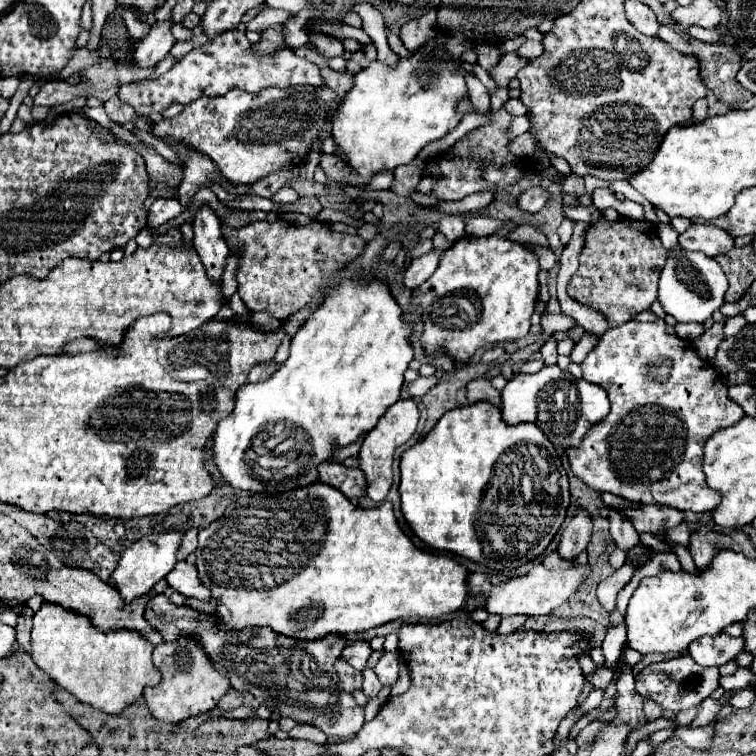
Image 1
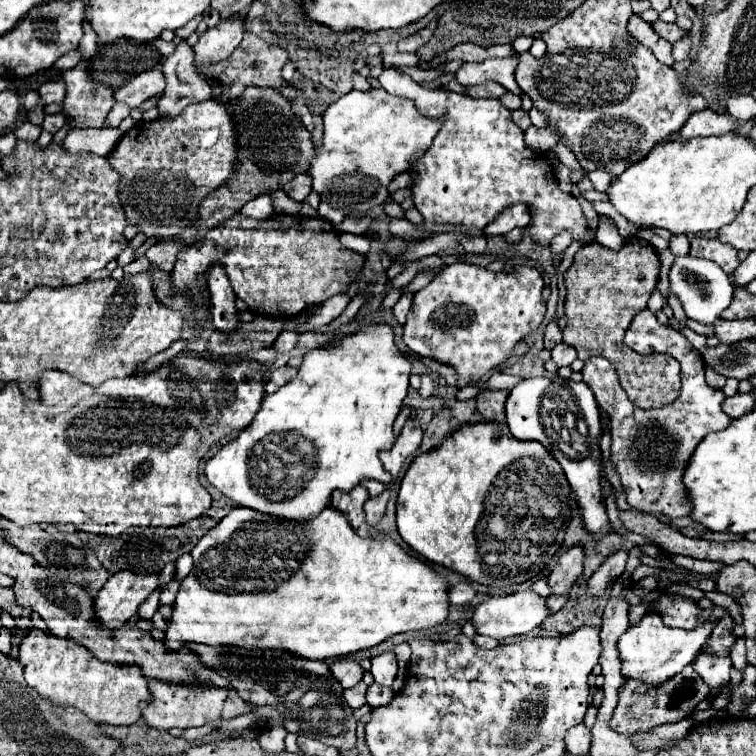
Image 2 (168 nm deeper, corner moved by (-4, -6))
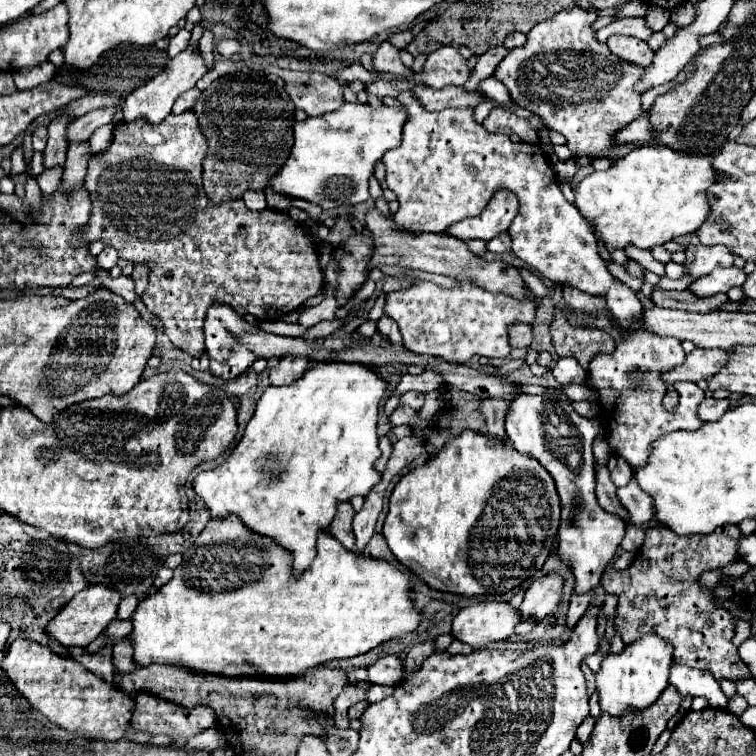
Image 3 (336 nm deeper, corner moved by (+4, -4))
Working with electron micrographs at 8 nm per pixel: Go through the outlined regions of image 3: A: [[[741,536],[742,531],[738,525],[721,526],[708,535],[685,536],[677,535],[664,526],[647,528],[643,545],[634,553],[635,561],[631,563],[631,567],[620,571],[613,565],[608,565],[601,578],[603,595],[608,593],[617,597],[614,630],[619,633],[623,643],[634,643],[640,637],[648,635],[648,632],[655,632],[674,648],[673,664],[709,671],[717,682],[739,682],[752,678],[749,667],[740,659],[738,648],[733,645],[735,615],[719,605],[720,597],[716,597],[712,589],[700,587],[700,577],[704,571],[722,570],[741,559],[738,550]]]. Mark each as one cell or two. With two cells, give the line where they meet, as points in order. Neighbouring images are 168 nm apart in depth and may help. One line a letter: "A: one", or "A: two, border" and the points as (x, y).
A: one

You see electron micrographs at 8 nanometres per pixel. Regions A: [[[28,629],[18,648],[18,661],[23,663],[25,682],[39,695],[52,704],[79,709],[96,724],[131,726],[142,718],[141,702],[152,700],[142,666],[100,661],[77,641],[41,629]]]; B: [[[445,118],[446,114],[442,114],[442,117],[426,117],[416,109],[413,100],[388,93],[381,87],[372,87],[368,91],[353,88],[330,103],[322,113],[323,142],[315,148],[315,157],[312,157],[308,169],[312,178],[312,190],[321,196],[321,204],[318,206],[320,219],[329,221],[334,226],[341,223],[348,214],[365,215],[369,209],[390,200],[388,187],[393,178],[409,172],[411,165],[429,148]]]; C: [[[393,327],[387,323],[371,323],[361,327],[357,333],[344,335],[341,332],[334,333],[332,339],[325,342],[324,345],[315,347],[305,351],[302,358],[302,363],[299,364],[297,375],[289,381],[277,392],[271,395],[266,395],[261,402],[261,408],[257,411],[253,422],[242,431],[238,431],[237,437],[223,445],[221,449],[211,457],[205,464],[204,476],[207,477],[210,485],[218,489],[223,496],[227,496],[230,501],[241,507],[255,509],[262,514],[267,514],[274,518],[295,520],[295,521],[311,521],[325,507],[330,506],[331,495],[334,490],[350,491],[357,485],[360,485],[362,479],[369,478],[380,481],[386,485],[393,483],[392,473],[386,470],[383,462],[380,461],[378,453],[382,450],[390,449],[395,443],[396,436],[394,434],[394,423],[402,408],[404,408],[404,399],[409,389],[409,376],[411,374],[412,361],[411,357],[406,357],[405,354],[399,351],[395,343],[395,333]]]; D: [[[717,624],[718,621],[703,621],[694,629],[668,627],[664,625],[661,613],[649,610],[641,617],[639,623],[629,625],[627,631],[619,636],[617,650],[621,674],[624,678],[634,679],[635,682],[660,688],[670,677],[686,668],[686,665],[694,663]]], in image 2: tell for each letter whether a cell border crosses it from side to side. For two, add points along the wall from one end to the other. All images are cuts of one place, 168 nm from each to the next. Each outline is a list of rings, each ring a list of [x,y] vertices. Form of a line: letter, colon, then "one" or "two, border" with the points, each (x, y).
A: one
B: one
C: one
D: one

